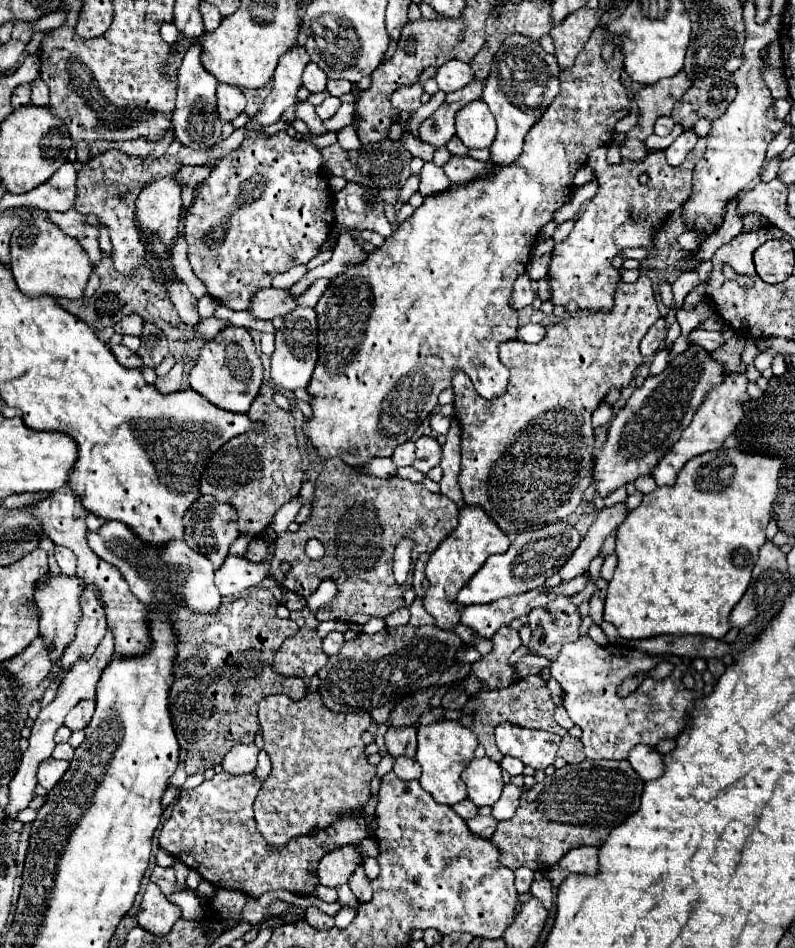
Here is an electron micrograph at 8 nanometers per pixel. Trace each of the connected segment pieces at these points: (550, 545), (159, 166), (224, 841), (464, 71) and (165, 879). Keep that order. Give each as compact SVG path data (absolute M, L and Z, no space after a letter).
M550 523L540 529L522 531L516 541L510 545L506 553L492 555L486 559L482 569L460 589L456 603L460 605L476 605L476 603L490 603L500 597L518 595L534 587L542 587L548 577L552 577L560 567L568 561L574 549L580 543L580 533L570 523Z
M180 147L180 151L176 155L164 155L160 159L140 159L140 157L128 157L126 153L118 151L118 149L110 149L112 151L112 185L110 181L106 183L94 183L92 177L88 177L90 167L78 173L78 193L76 193L76 209L84 215L94 213L108 229L110 229L110 239L112 239L112 261L114 267L128 275L132 273L136 267L146 265L144 263L144 245L140 245L140 237L138 237L138 227L134 221L134 201L140 193L140 187L144 187L144 183L150 183L150 179L154 179L156 175L170 175L172 171L178 171L182 165L204 165L212 153L212 149L206 151L192 151L190 147Z
M218 773L196 789L182 793L172 809L172 815L162 825L158 837L160 847L184 861L190 869L196 869L202 879L216 887L238 889L252 897L260 897L272 889L314 893L318 881L308 877L308 869L316 869L324 853L342 845L352 845L366 837L364 811L360 811L360 815L344 815L340 823L334 823L324 831L316 831L316 835L300 837L286 847L274 849L264 843L262 835L254 827L252 803L260 783L262 781L252 775L232 777L228 773Z
M452 59L450 63L444 63L436 69L434 79L444 93L452 93L472 81L472 71L470 71L468 63L460 61L460 59Z
M156 865L150 879L154 883L160 885L160 889L166 893L166 895L172 895L176 893L176 875L174 875L174 869L172 867L160 867Z

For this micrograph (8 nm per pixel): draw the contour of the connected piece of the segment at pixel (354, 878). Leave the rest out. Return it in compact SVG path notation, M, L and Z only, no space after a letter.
M364 865L356 867L356 871L348 879L348 885L360 903L366 903L368 899L372 899L372 887L370 887L370 879L364 873Z

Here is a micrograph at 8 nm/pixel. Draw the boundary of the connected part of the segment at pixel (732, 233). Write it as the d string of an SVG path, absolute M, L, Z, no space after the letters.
M732 199L732 201L728 203L728 207L726 207L724 223L718 227L718 231L714 231L714 233L702 243L702 247L700 247L700 257L702 257L704 261L712 259L714 251L716 251L720 245L728 243L732 237L736 237L736 235L742 231L742 221L744 221L744 217L738 213L738 199Z

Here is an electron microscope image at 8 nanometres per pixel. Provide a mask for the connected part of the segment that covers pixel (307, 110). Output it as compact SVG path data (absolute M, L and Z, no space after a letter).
M298 101L298 103L296 103L296 119L304 121L304 123L310 127L310 131L316 133L316 135L318 135L318 133L326 133L326 127L324 127L322 119L316 115L314 105L308 103L308 101Z

